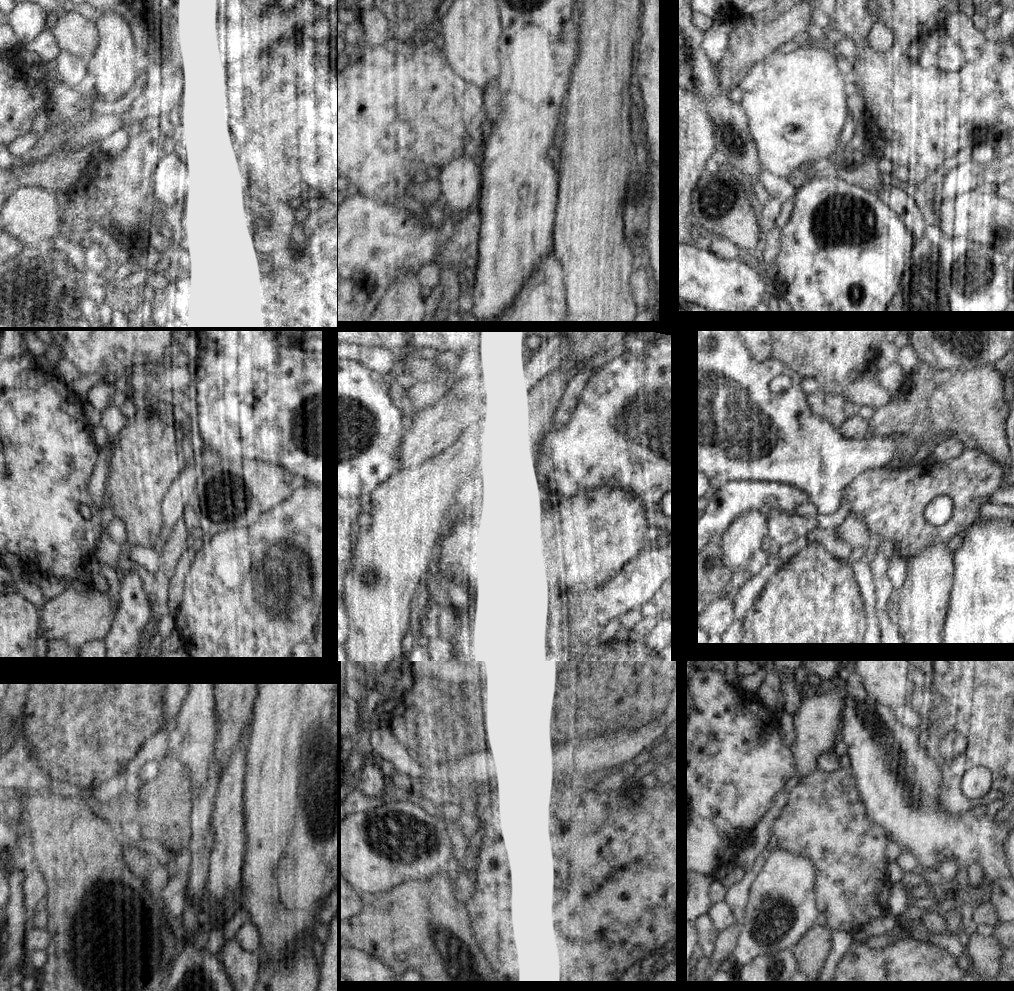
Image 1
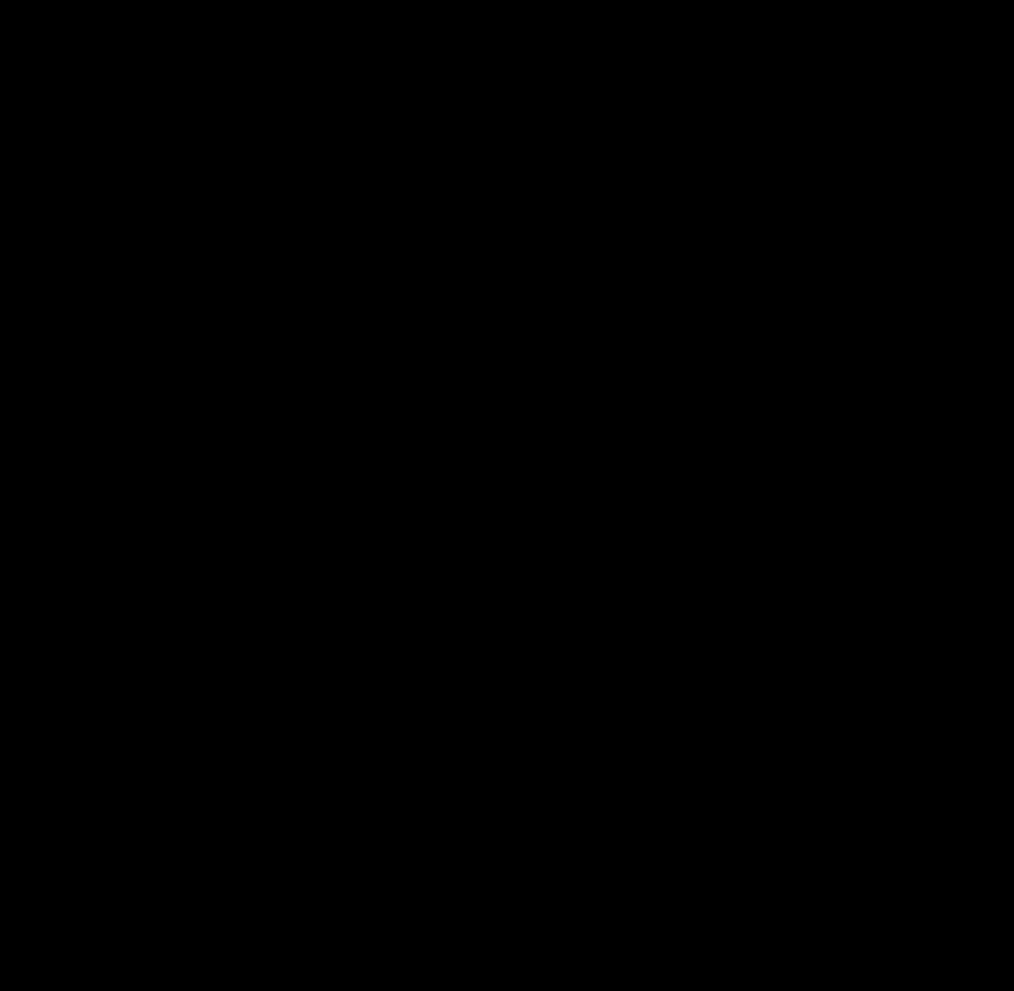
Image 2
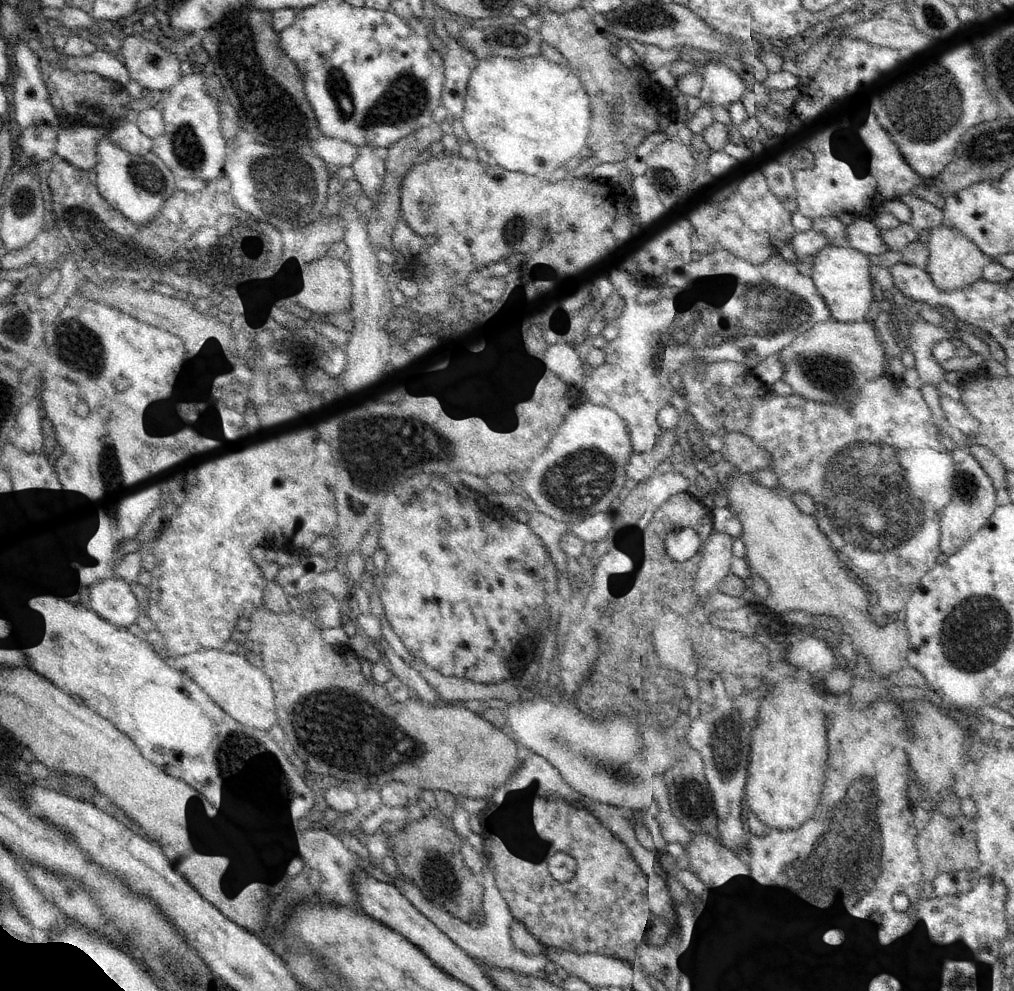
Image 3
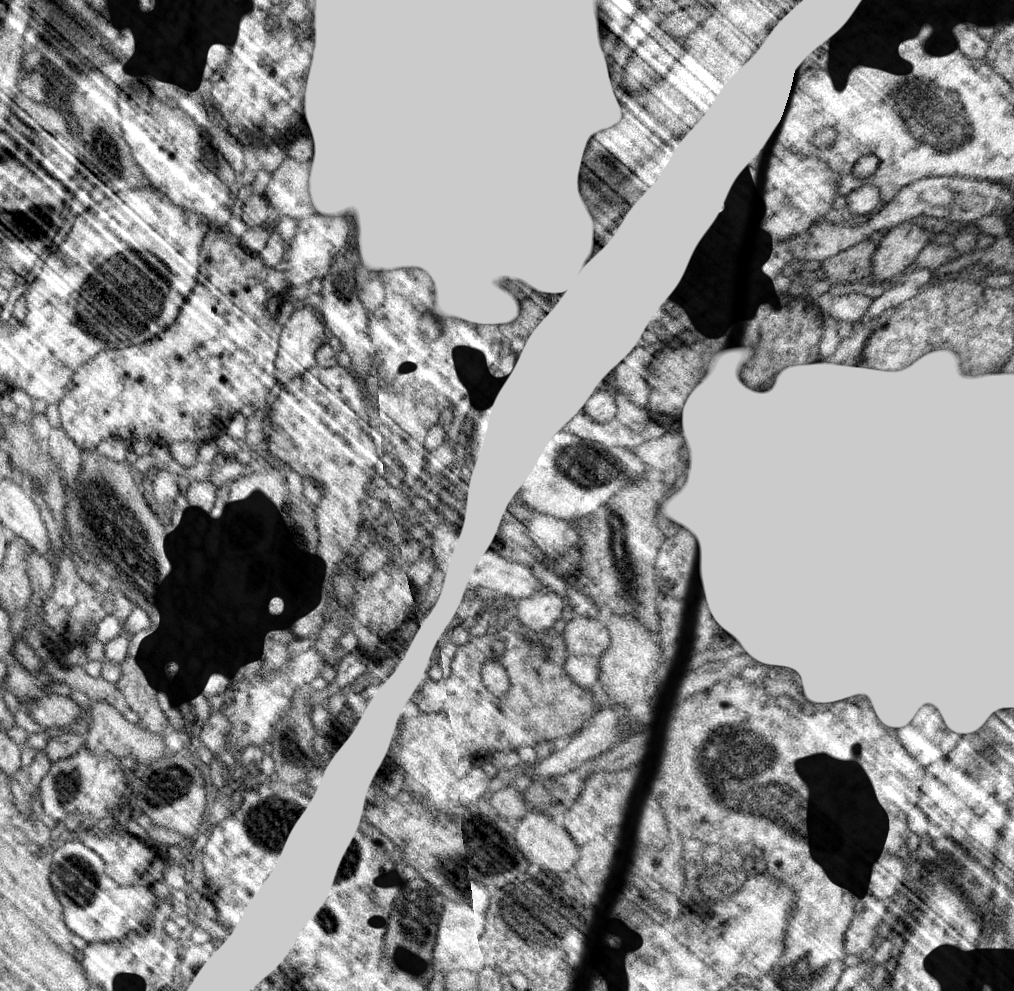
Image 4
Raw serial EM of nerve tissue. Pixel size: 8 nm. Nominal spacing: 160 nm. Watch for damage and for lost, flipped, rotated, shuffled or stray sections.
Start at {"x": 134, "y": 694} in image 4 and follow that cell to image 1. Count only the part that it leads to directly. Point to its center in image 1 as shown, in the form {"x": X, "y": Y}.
{"x": 694, "y": 142}

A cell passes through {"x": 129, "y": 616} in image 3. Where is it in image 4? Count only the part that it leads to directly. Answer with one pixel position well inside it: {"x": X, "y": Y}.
{"x": 886, "y": 877}

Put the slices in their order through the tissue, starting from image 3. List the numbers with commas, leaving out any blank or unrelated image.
3, 1, 4

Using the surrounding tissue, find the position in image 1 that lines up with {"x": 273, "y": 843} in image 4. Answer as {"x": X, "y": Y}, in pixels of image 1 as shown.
{"x": 838, "y": 247}

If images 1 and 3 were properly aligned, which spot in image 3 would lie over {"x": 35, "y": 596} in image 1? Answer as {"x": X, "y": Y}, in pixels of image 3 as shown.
{"x": 993, "y": 267}

